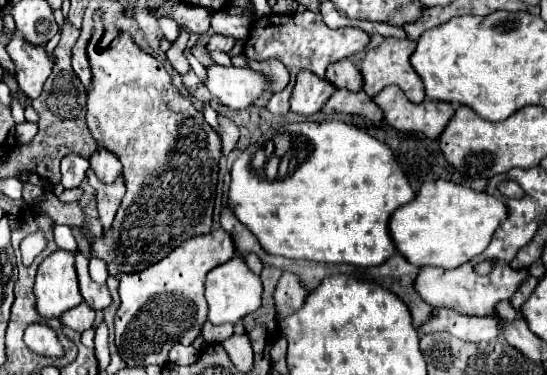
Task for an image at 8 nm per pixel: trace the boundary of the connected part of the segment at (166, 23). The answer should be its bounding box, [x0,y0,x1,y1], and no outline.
[158,17,178,41]

